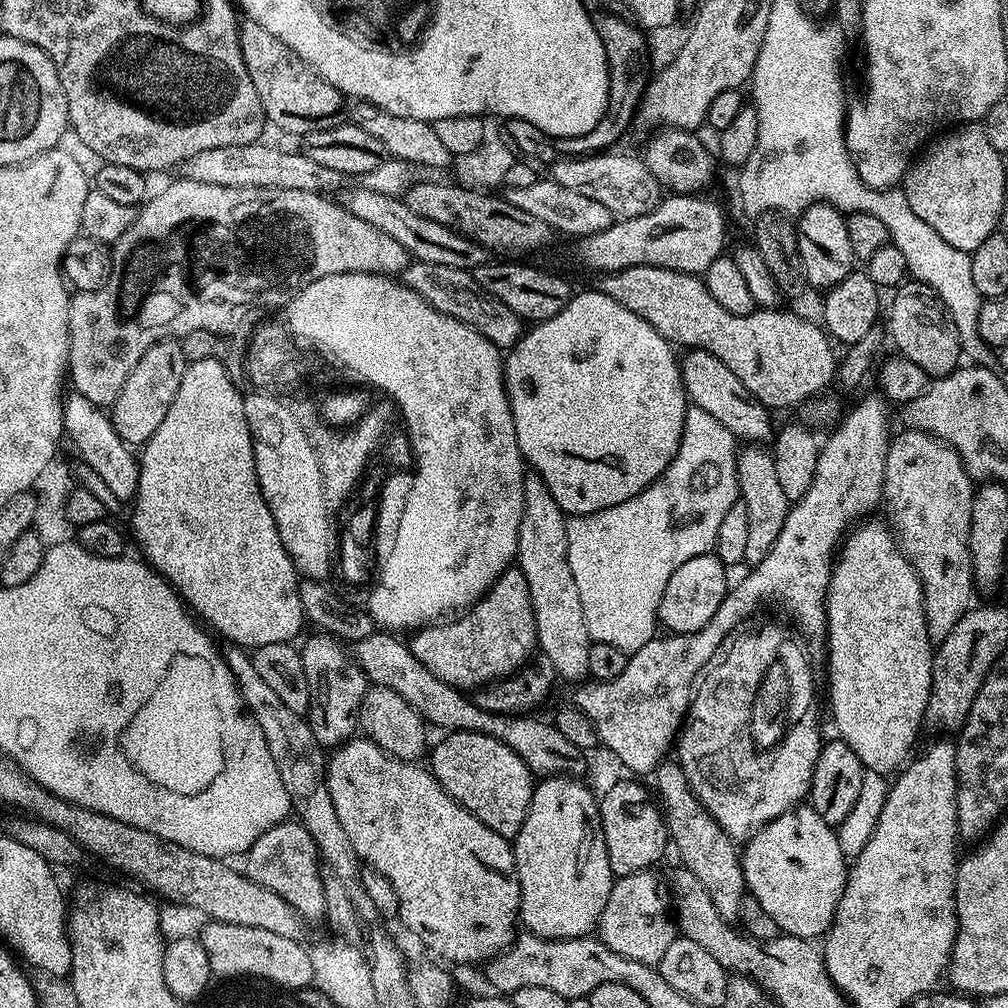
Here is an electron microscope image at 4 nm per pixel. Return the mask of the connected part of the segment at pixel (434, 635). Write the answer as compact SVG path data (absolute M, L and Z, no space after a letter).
M509 566L471 608L461 611L447 622L433 622L413 631L411 636L410 647L414 658L418 658L418 662L422 662L422 666L434 674L434 678L442 678L442 682L451 688L472 690L502 676L512 675L528 663L538 648L534 610L531 608L530 589L524 573L517 566Z

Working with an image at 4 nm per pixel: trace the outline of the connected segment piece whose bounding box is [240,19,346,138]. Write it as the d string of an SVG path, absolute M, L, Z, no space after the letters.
M245 19L240 26L240 49L242 62L246 62L246 70L250 70L250 82L254 82L254 90L258 90L258 98L264 107L267 123L284 132L293 132L296 138L302 138L307 132L331 128L340 107L346 103L345 97L330 82L321 76L290 46L278 42L270 30L258 26L258 22Z

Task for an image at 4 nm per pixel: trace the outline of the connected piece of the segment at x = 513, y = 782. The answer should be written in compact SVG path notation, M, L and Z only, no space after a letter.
M449 732L445 740L433 747L430 771L436 781L463 806L474 814L490 830L505 838L515 838L526 822L528 807L532 801L534 774L498 738L490 738L481 732Z

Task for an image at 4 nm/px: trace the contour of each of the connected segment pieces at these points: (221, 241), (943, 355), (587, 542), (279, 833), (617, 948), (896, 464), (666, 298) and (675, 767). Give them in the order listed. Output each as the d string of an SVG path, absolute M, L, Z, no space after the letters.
M177 178L173 184L166 185L156 197L154 196L137 211L134 222L128 227L126 234L122 234L122 238L118 238L116 243L111 245L112 273L110 278L106 278L106 286L93 292L76 292L71 297L67 375L70 377L71 387L81 392L86 398L90 398L97 406L111 406L115 402L118 394L122 394L122 386L126 386L126 378L130 378L130 370L138 366L138 358L142 358L142 354L146 354L151 344L155 344L158 340L179 338L190 334L190 330L202 330L203 328L217 334L232 332L236 328L236 316L246 315L251 308L268 307L272 308L271 310L279 310L288 301L294 299L302 289L310 286L310 282L318 282L318 278L347 272L370 272L392 276L402 274L410 263L406 246L402 246L395 238L390 238L390 234L378 230L375 226L370 226L370 222L362 222L362 218L354 218L354 214L350 214L350 210L346 210L335 199L318 192L303 192L289 188L212 186L210 182Z
M914 279L901 284L891 296L892 305L886 308L886 332L896 343L895 351L920 366L929 378L955 372L962 360L960 339L942 298L930 286Z
M695 406L689 407L684 419L684 429L678 450L674 454L670 466L666 466L664 473L653 484L646 486L638 494L634 494L634 498L630 498L626 502L618 502L618 506L610 506L606 510L598 510L585 516L573 516L567 521L569 566L571 573L574 574L575 585L578 586L586 629L589 631L589 638L592 642L616 646L618 650L631 654L642 650L642 646L646 646L646 642L656 639L658 635L658 606L662 602L666 582L670 582L670 574L674 574L674 570L678 570L678 566L682 566L682 562L690 562L690 558L709 555L715 549L718 530L722 526L722 518L726 518L730 506L737 504L740 499L738 470L736 469L737 455L738 441L736 435L730 430L726 430L726 426L722 426L722 422L718 422L718 418L706 414L706 410Z
M292 818L274 825L258 838L258 842L254 842L254 846L248 848L246 859L247 876L266 886L266 890L274 890L274 894L278 894L282 902L288 902L305 921L319 921L323 917L326 894L322 864L318 859L314 838L307 833L305 826Z
M656 870L635 872L612 881L610 898L606 898L606 910L598 925L598 938L622 958L634 958L634 962L659 965L662 954L670 950L670 942L678 939L678 929L670 907L670 892L660 881Z
M903 430L891 437L886 454L883 503L888 504L887 523L890 525L898 547L911 560L924 586L924 613L928 636L934 642L942 641L950 630L973 607L972 592L977 591L972 577L972 551L970 550L970 510L974 481L964 468L962 458L937 436L915 430Z
M630 266L617 272L605 272L599 280L599 291L614 298L618 306L626 306L630 314L638 314L638 318L650 322L650 326L654 326L654 330L658 330L658 334L662 334L669 344L681 344L684 350L701 348L714 354L714 358L723 362L738 378L738 382L742 382L742 386L746 386L746 390L750 390L750 394L769 410L792 408L795 404L803 406L819 397L823 393L820 391L837 379L838 356L832 353L833 341L819 323L811 324L792 312L774 308L762 308L745 316L730 314L730 310L720 305L710 295L710 290L706 290L700 276L666 270L662 266Z
M665 758L661 760L654 770L655 776L656 788L654 787L654 792L658 797L659 807L662 809L664 822L668 825L668 835L674 845L674 852L676 848L677 854L680 855L679 863L688 868L690 874L695 874L702 881L702 886L706 886L706 894L710 894L710 902L714 902L714 907L718 909L718 914L722 914L722 918L733 922L739 921L742 898L746 894L746 885L744 883L742 856L737 845L724 833L722 826L711 816L705 804L696 797L682 766L675 759Z

